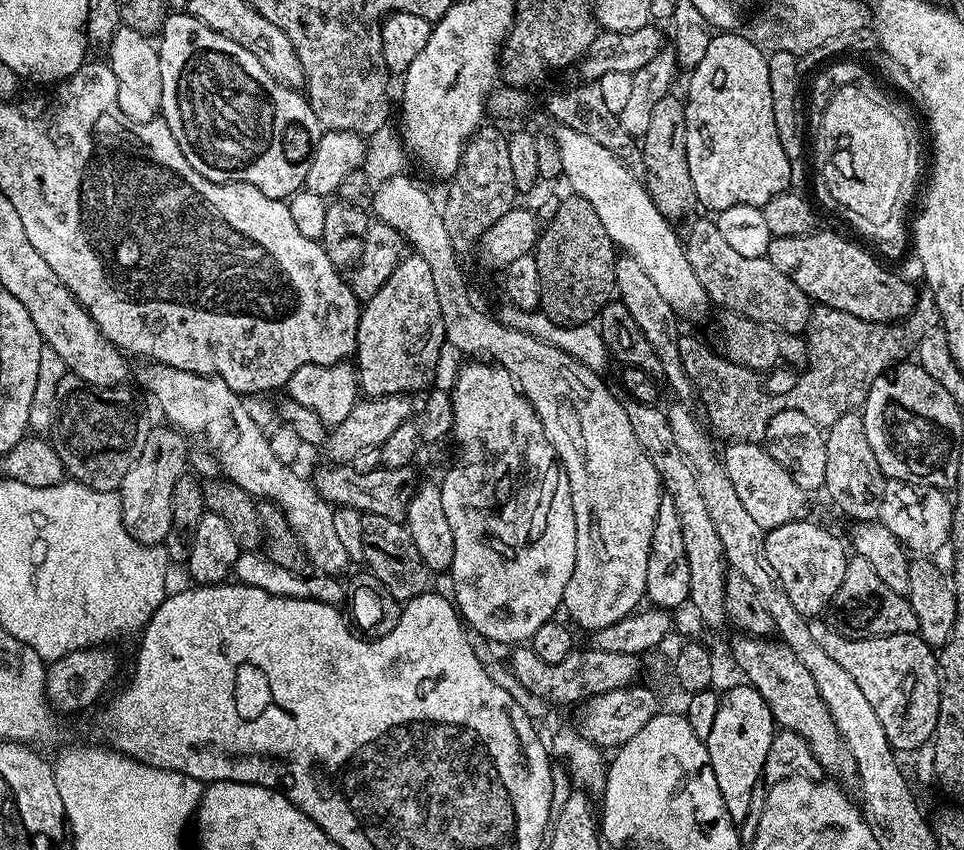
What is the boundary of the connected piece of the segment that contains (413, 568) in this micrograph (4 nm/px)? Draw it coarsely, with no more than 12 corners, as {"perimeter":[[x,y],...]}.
{"perimeter":[[362,515],[363,563],[401,602],[430,573],[399,520]]}

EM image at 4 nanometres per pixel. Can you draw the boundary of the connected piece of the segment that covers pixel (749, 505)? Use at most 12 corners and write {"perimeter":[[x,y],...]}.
{"perimeter":[[733,440],[726,474],[766,530],[809,515],[809,493],[763,443]]}

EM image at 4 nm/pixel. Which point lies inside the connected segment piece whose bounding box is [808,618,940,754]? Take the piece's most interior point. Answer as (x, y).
(899, 673)

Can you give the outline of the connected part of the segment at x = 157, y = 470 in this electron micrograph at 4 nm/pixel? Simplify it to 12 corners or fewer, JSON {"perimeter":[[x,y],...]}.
{"perimeter":[[153,427],[118,489],[139,544],[163,545],[190,451]]}

